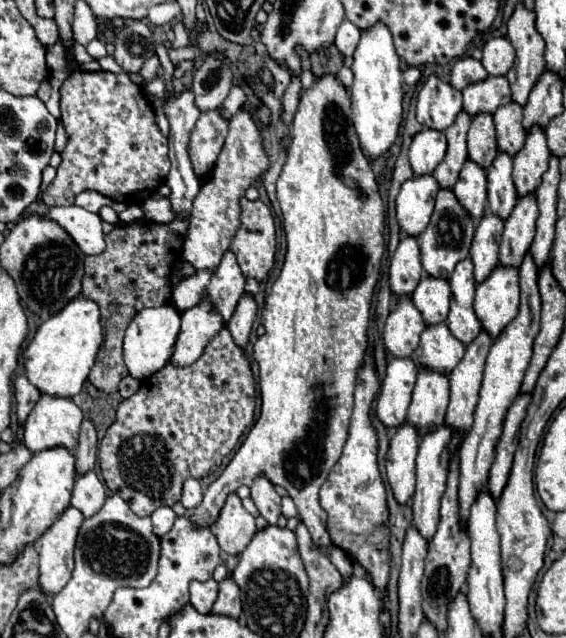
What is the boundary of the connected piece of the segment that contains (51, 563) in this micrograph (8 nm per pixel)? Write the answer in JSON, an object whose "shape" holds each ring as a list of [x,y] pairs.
{"shape":[[[68,506],[56,518],[56,522],[36,540],[40,554],[40,588],[50,596],[54,596],[56,590],[62,590],[68,578],[72,578],[72,554],[82,522],[84,514],[78,508]]]}

